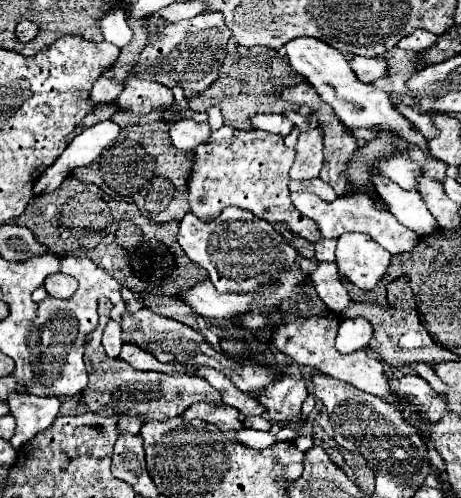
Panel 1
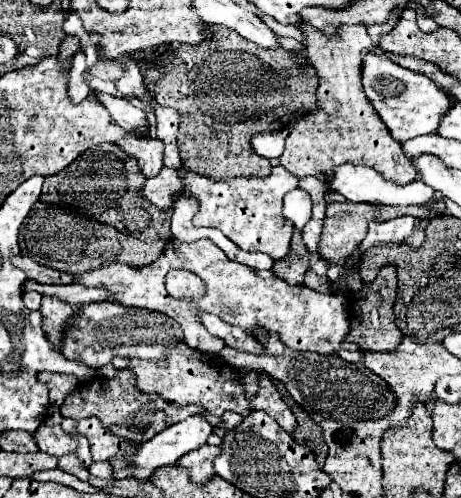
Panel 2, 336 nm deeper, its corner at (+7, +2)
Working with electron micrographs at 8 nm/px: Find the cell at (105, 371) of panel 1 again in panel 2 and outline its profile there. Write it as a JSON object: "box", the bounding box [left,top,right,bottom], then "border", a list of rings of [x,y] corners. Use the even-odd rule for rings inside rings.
{"box":[61,368,203,442],"border":[[[121,368],[117,370],[115,378],[105,378],[105,376],[95,376],[89,382],[81,382],[61,404],[61,414],[67,418],[89,418],[97,416],[105,428],[109,428],[113,434],[127,438],[131,442],[147,442],[161,430],[173,426],[175,422],[181,422],[187,416],[193,414],[203,414],[203,406],[197,404],[187,404],[187,406],[175,406],[167,400],[163,400],[159,394],[151,392],[145,394],[137,388],[135,384],[135,374],[131,368]]]}

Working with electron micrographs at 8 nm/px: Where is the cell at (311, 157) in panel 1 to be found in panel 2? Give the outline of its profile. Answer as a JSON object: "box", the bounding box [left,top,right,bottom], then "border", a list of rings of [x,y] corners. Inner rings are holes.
{"box":[281,24,417,186],"border":[[[299,24],[299,28],[309,40],[307,58],[319,76],[319,110],[291,122],[281,164],[299,178],[315,176],[321,182],[331,182],[335,168],[341,164],[361,164],[375,168],[385,180],[397,182],[399,186],[413,182],[417,172],[411,160],[403,154],[401,144],[391,138],[389,130],[385,130],[385,124],[367,102],[361,86],[363,50],[373,48],[365,26],[341,26],[335,38],[325,38],[319,30],[313,30],[305,24]]]}

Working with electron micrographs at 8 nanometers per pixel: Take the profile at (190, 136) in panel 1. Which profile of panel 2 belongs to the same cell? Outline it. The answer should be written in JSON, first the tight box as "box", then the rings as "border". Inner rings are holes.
{"box":[99,94,149,132],"border":[[[99,94],[101,102],[105,104],[105,108],[109,110],[111,118],[125,130],[129,132],[135,132],[139,128],[149,128],[149,120],[147,120],[147,114],[137,108],[131,100],[125,100],[125,98],[115,98],[115,96],[109,96],[109,94]]]}

